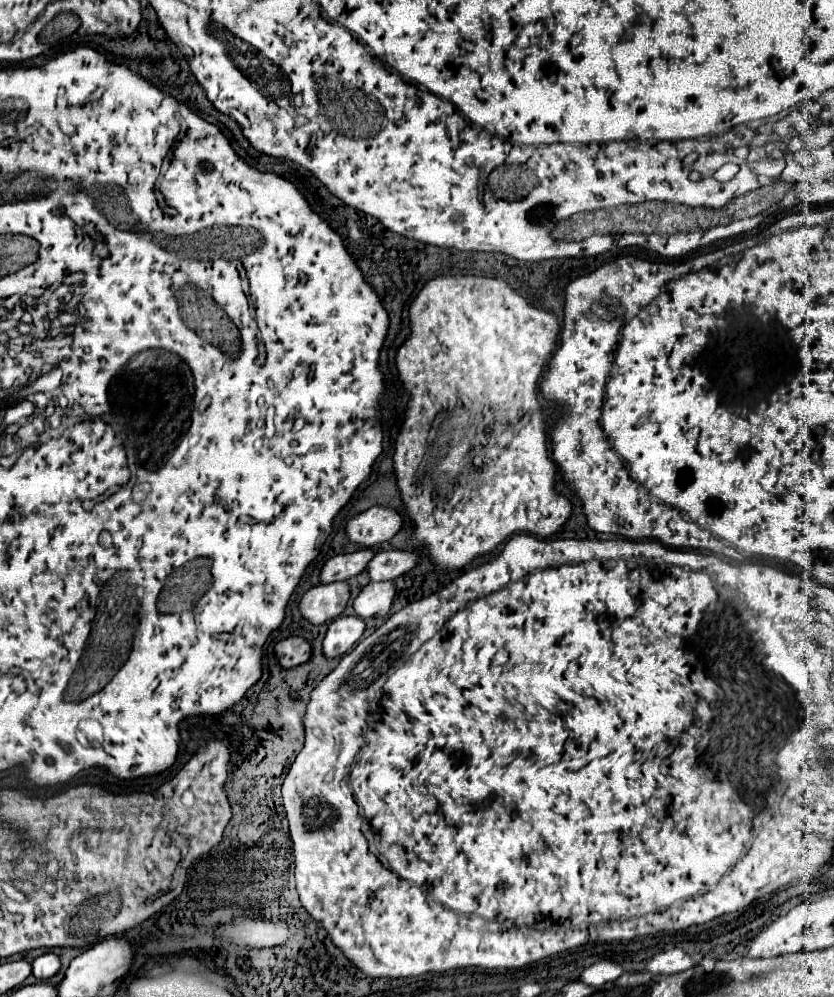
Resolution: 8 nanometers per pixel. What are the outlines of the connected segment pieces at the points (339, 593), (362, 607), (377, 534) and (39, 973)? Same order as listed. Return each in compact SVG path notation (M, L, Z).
M347 582L319 584L305 592L299 602L299 612L311 624L325 624L345 610L349 596Z
M371 582L361 588L353 600L353 610L359 618L381 618L389 612L395 596L393 582Z
M373 506L345 524L345 534L351 542L359 546L375 546L391 540L395 532L401 530L401 516L383 506Z
M53 952L41 954L39 958L33 960L33 976L37 980L47 980L47 978L55 976L59 972L59 968L61 968L61 960Z

